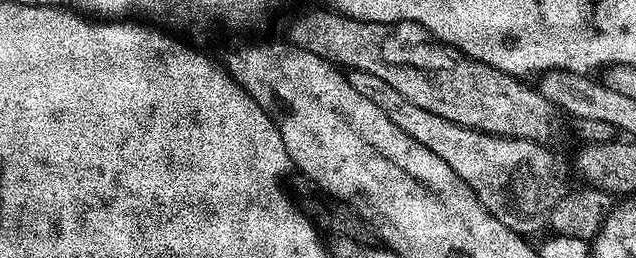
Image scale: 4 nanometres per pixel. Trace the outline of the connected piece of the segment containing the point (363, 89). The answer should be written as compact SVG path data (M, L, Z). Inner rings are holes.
M350 71L347 82L363 98L375 102L403 134L411 134L419 146L427 146L431 154L443 158L471 190L483 202L483 206L503 226L507 226L513 232L530 234L543 229L549 223L549 216L555 210L555 206L561 200L563 189L561 180L557 177L557 168L553 165L553 156L545 149L544 143L535 140L520 140L510 136L492 136L479 130L471 130L459 126L455 122L447 122L447 118L439 118L439 114L431 114L431 110L422 110L403 98L383 78L375 78L375 74Z

